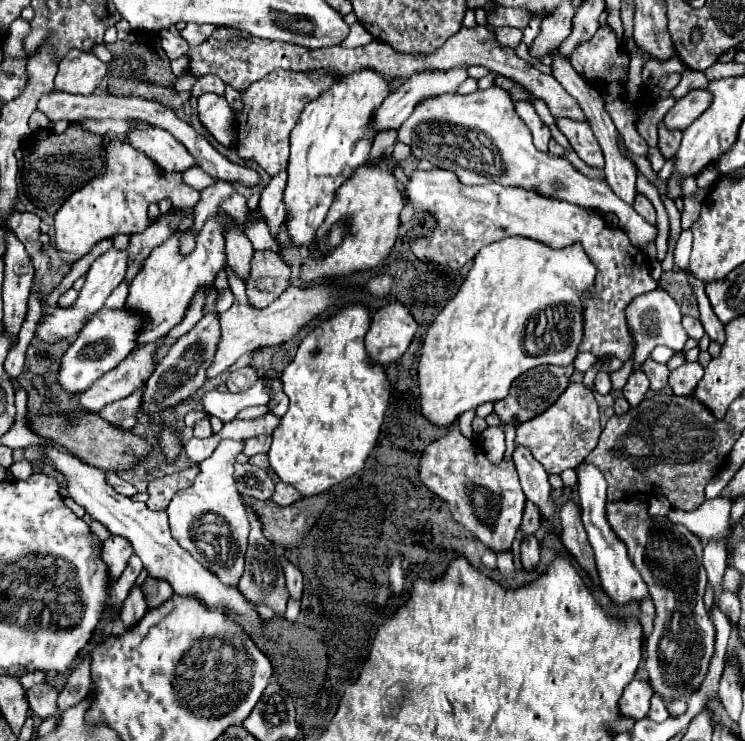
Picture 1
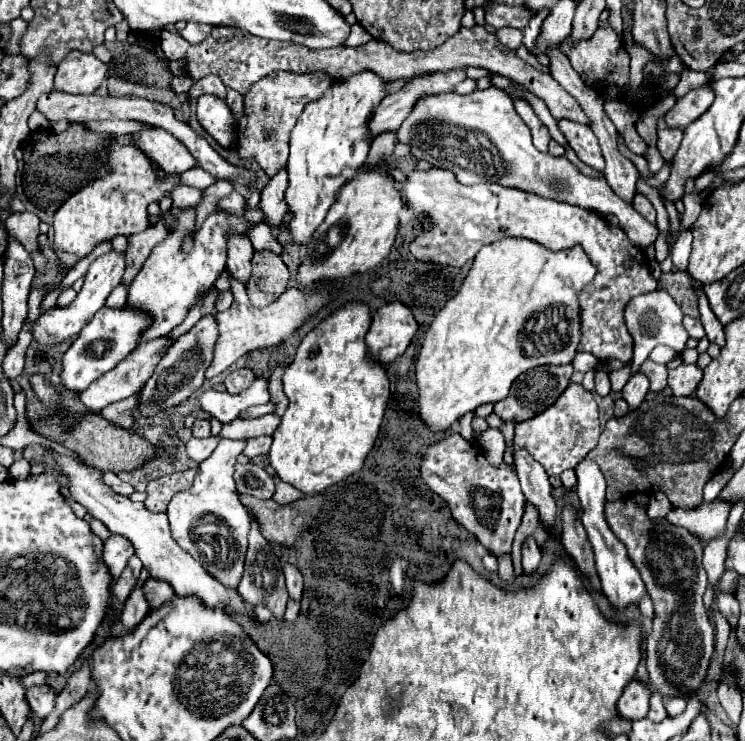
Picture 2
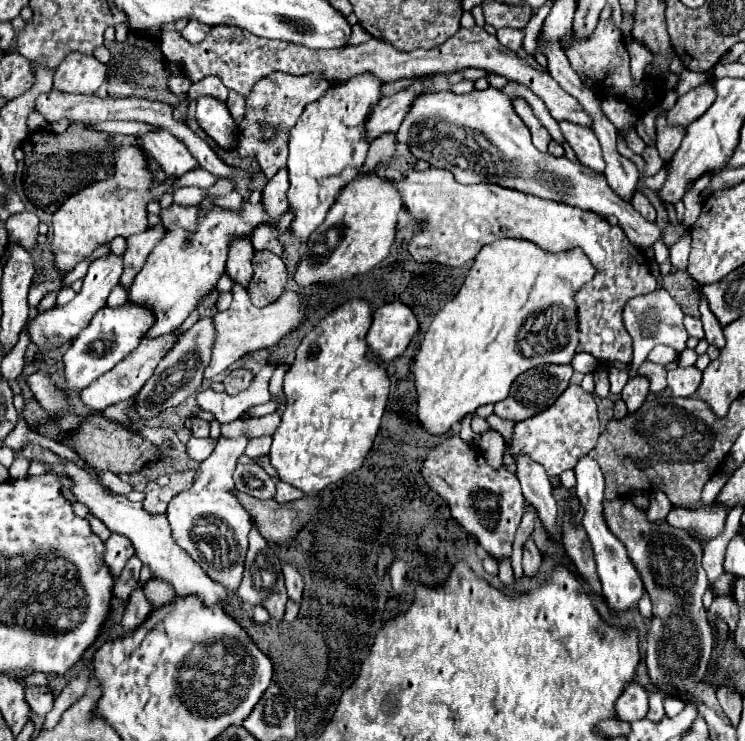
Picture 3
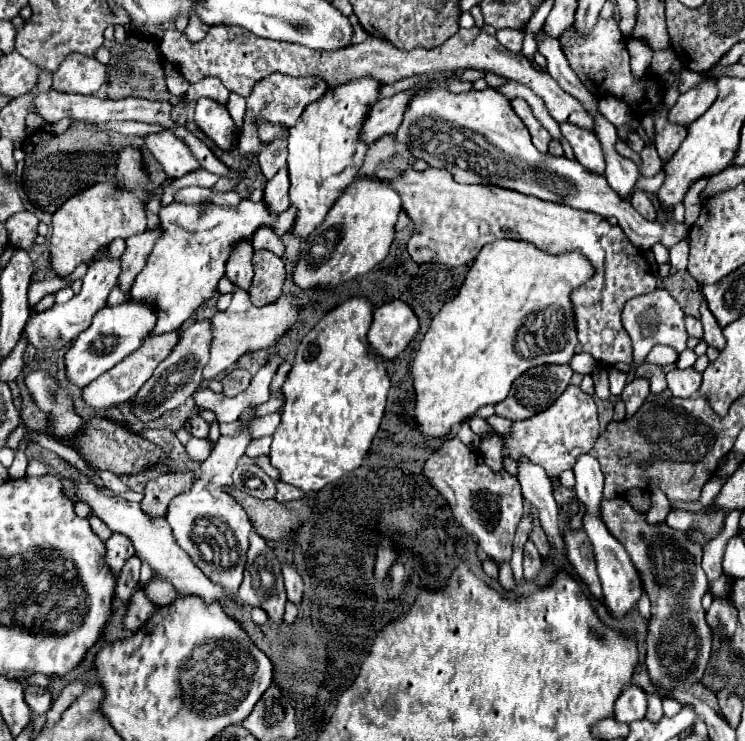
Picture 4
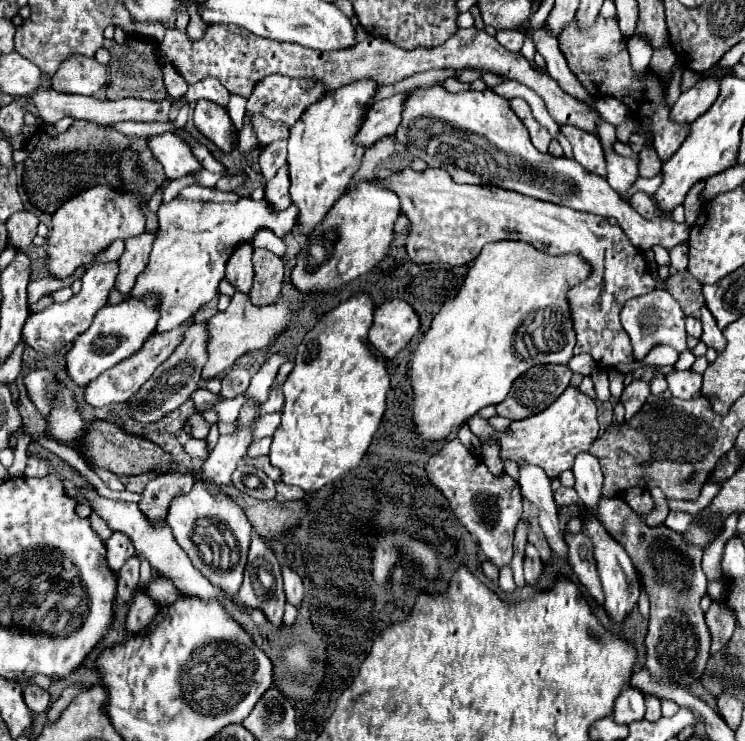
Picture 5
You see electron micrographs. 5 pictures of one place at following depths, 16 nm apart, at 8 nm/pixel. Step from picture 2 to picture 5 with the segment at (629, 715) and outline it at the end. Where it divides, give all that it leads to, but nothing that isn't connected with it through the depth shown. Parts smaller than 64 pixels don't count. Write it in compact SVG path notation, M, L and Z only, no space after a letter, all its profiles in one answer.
M624 688L620 696L614 702L614 712L612 718L616 724L632 724L636 720L644 718L646 706L644 706L644 694L636 688Z

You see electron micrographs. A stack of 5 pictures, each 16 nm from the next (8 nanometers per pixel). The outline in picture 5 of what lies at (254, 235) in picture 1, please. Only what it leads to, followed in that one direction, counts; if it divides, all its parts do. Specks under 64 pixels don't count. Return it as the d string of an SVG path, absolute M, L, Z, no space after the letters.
M262 230L262 232L258 232L256 236L254 236L254 240L252 240L252 246L254 248L266 248L266 250L270 250L270 252L274 252L276 256L284 256L284 252L286 252L286 244L278 238L278 236L274 236L272 232L268 232L268 230Z

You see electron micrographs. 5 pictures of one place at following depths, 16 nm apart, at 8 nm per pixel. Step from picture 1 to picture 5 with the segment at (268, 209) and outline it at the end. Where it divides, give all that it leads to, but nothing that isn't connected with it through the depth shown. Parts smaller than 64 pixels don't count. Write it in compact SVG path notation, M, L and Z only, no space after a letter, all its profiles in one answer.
M288 164L278 170L278 174L266 182L266 200L272 204L274 210L284 210L292 204L288 196L290 188L290 178L288 178Z

